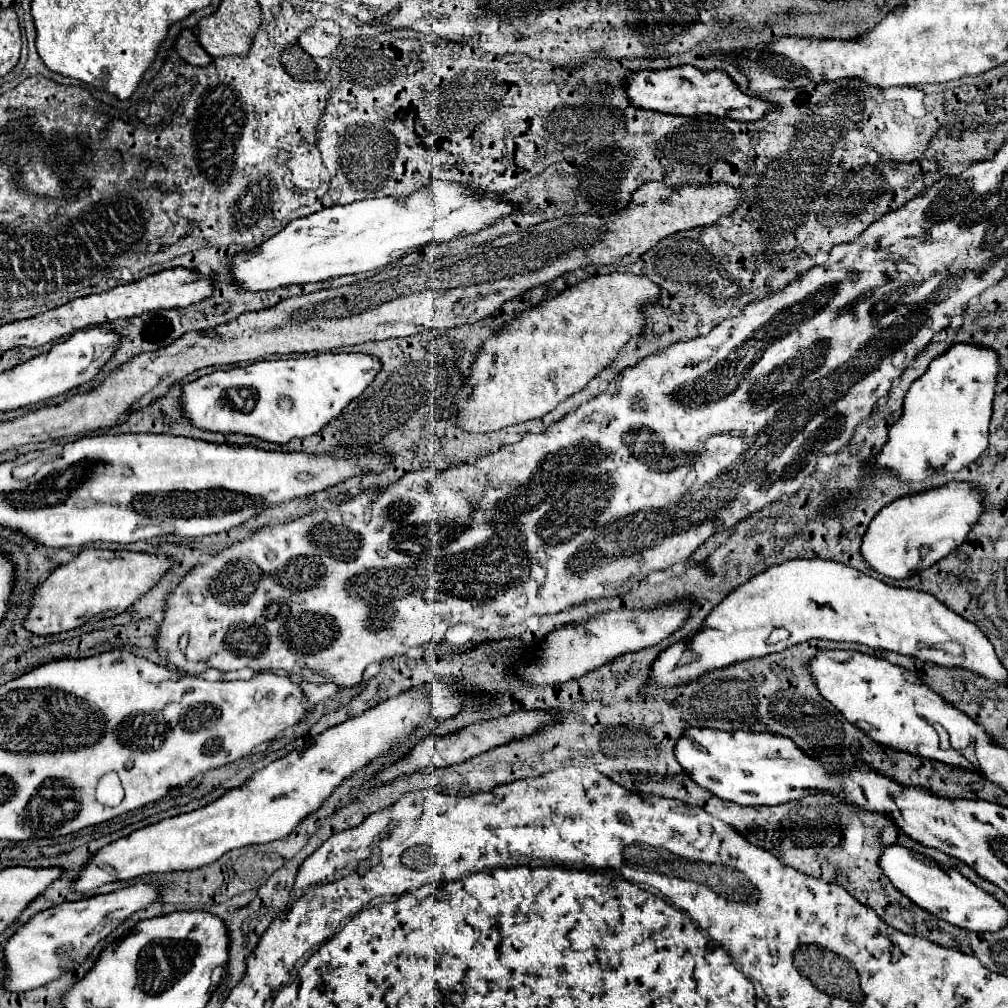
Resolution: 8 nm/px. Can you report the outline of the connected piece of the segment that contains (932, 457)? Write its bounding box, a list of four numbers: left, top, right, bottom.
[862,344,998,482]

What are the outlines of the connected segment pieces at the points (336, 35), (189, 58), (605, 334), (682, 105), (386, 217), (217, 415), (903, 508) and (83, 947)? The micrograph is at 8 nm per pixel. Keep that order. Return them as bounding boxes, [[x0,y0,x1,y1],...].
[[300,20,340,58],[176,30,212,66],[452,272,660,432],[626,66,772,122],[230,180,518,292],[182,352,382,444],[860,482,984,580],[4,882,160,992]]

